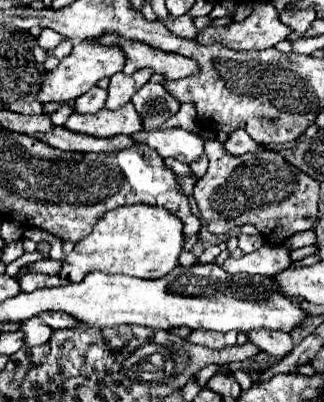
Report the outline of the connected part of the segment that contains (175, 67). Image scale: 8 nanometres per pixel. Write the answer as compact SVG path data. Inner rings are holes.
M107 33L107 37L99 37L101 43L117 43L121 45L121 49L125 49L127 53L127 65L123 69L125 75L131 75L139 69L153 69L153 73L163 75L165 79L183 79L183 77L191 77L191 69L193 75L199 73L199 65L183 55L177 53L167 53L161 49L155 49L147 43L139 43L139 41L129 41L123 37L113 37L113 33Z

